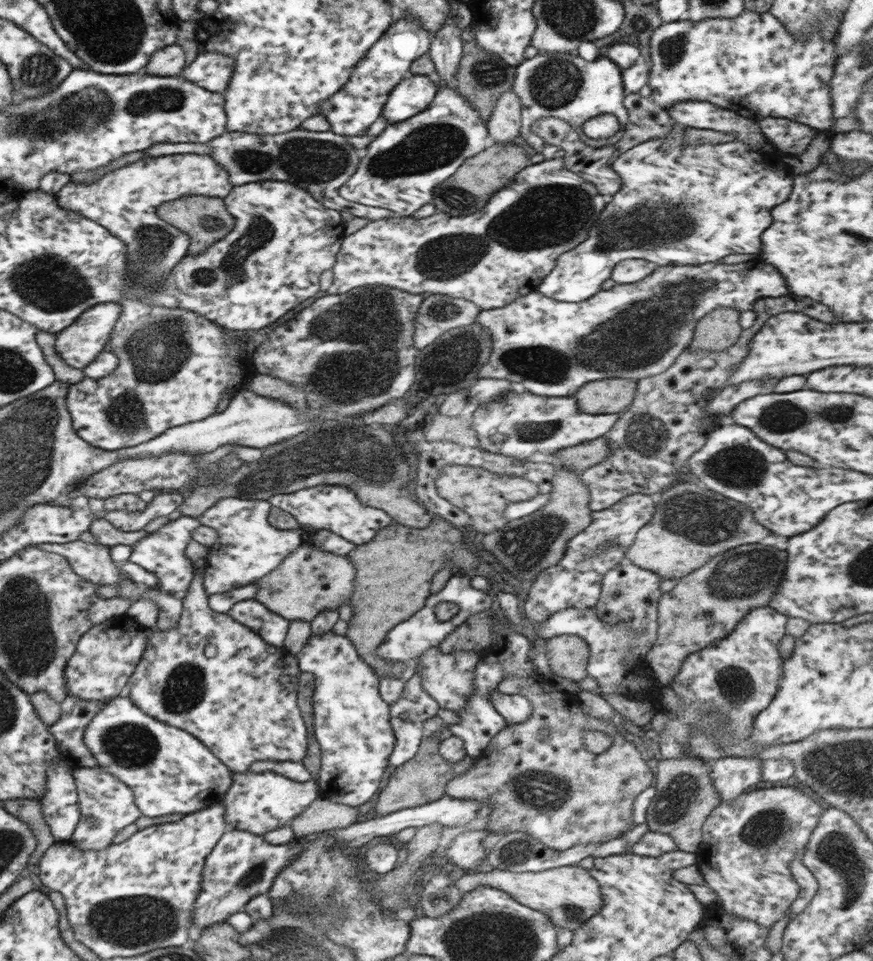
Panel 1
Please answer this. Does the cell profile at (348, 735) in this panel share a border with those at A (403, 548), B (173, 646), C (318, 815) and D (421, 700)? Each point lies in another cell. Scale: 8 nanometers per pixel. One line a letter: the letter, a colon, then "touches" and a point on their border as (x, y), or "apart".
A: touches (358, 656)
B: touches (297, 663)
C: touches (337, 802)
D: touches (392, 733)

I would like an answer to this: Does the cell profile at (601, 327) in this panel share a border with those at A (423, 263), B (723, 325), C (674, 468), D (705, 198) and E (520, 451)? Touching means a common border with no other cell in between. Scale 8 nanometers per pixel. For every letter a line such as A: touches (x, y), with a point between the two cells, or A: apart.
A: touches (509, 302)
B: touches (704, 315)
C: touches (661, 370)
D: touches (567, 301)
E: touches (541, 395)

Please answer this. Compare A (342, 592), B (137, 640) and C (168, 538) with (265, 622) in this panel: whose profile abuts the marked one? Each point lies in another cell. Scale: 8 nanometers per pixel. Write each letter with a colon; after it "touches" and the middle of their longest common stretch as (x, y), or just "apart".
A: touches (270, 610)
B: apart
C: apart

